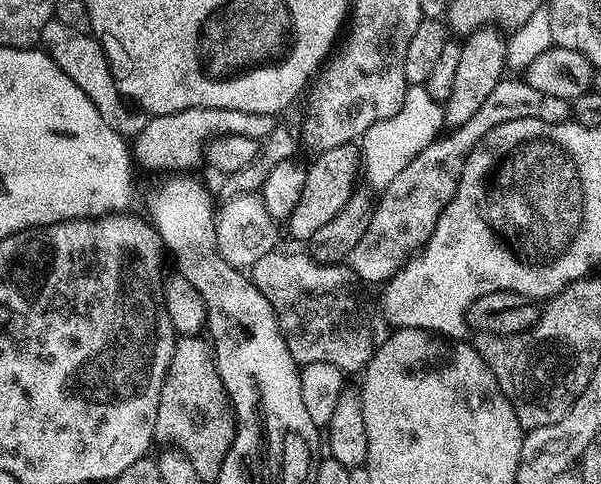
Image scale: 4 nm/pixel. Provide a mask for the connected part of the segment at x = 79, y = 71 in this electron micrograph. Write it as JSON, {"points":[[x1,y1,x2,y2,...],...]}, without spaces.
{"points":[[52,20,45,24,41,46,57,64,57,68,61,68,61,72,65,72,65,76,69,76,69,80,73,80,73,84,77,84,77,88,81,88,81,92,85,92,85,96,89,96,89,100,93,100,93,108,97,108,97,112,101,112,101,120,105,120,105,124,109,124,109,128,113,128,118,134,124,136,137,135,141,132,141,128,145,128,148,115,135,108,127,110,128,103,125,101,124,95,119,93,119,85,115,83,111,65,98,38,91,34,78,34,73,32,73,28,65,28,65,24]]}

